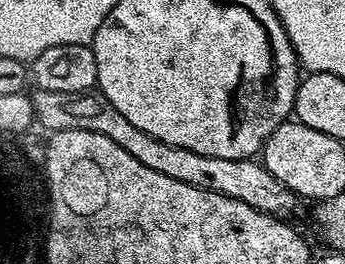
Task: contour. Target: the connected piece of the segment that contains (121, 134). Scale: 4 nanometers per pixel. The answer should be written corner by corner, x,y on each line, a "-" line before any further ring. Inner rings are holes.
37,90
37,102
35,98
35,118
38,123
42,122
46,126
46,131
56,132
59,130
82,130
83,132
99,132
107,136
107,140
115,140
123,152
131,152
139,164
147,164
147,168
155,172
163,172
163,176
171,176
171,180
179,180
182,184
191,184
191,188
203,188
207,192
219,192
223,196
231,196
235,200
243,200
243,204
251,204
264,214
271,214
274,218
282,220
288,219
289,213
293,210
295,195
289,191
271,172
267,172
260,161
253,158
240,158
239,160
223,160
223,156
199,156
199,152
191,152
187,148
179,148
171,144
163,144
163,140
155,140
155,136
147,136
147,132
142,132
140,128
135,128
115,104
111,104
99,92
47,92
46,90

